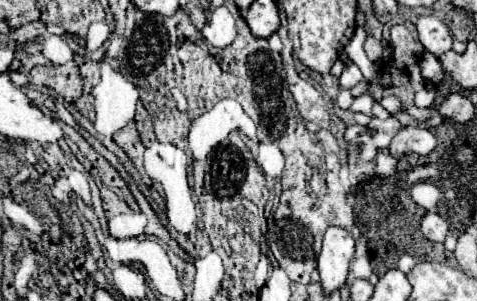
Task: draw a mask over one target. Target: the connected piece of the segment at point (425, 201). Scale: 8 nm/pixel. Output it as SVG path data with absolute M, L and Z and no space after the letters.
M421 182L421 184L415 184L411 188L411 196L415 200L417 206L429 210L429 208L437 208L437 202L439 202L439 190L435 184L431 182Z

